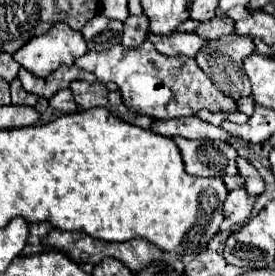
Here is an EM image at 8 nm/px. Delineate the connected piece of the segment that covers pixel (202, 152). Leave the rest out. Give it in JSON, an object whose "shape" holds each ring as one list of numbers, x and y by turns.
{"shape":[[172,137,182,153,186,173,202,177,238,175,236,149,224,141,190,141,184,137]]}

